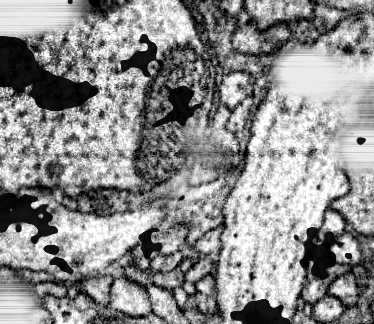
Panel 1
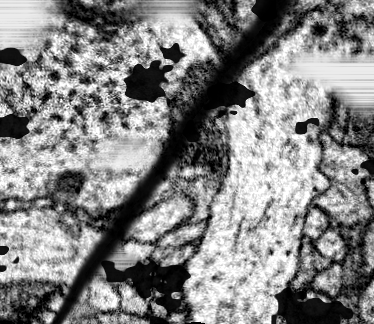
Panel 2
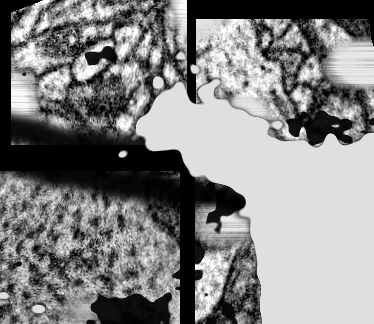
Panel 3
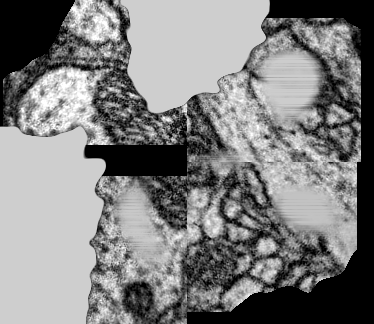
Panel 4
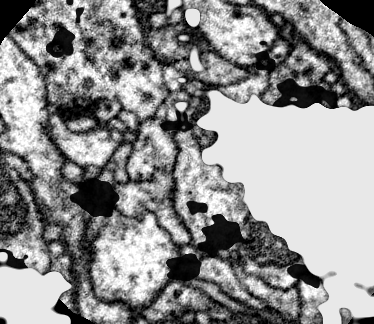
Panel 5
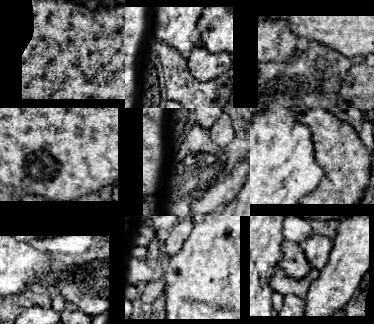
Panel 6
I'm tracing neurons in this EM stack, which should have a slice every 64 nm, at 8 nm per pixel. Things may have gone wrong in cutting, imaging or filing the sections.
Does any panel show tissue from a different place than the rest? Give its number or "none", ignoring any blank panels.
5

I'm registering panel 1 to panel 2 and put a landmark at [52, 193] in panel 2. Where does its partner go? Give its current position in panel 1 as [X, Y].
[37, 184]

